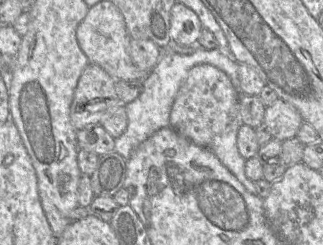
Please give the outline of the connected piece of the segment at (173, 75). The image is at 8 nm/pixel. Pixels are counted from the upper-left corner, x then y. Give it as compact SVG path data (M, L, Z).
M199 47L193 54L184 55L171 53L160 59L155 67L142 81L142 92L133 101L125 105L128 118L128 125L125 132L115 138L114 151L122 155L127 160L131 157L135 149L153 133L161 128L170 125L170 113L177 93L185 80L189 71L196 65L210 64L225 72L232 83L238 84L239 63L231 60L220 52L218 48L207 50Z

